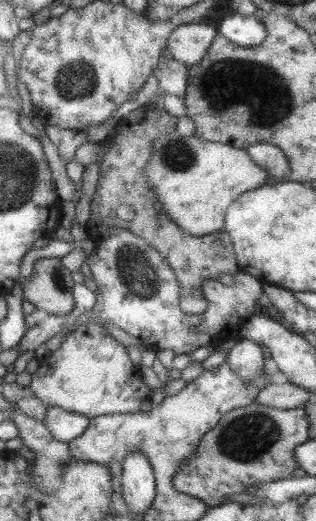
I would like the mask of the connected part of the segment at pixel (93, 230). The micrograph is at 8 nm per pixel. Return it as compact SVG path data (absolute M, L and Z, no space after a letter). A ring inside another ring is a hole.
M151 103L143 104L121 118L114 135L107 137L111 143L105 148L98 164L99 174L90 202L87 233L91 237L105 238L109 235L109 227L119 227L141 237L161 254L173 270L180 288L179 309L187 314L200 314L207 307L207 300L201 292L202 281L218 278L231 280L238 272L238 265L231 240L223 229L201 236L186 234L163 212L153 188L145 182L144 168L151 155L151 141L157 139L157 135L176 131L176 123L177 116L161 113Z

